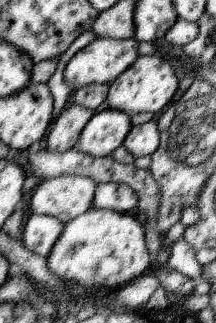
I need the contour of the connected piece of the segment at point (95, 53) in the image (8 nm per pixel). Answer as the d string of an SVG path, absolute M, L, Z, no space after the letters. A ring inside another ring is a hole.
M97 38L85 46L69 60L64 69L64 80L69 83L71 90L79 90L91 84L111 84L122 72L125 72L135 60L139 52L138 40Z

